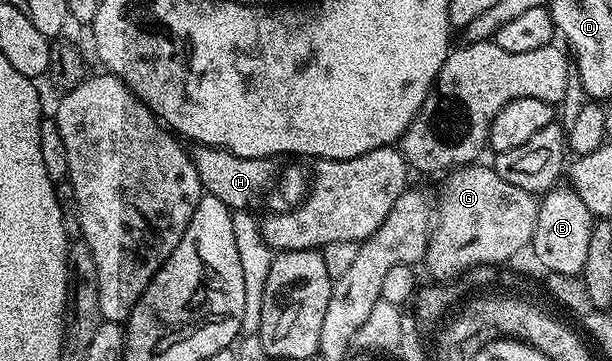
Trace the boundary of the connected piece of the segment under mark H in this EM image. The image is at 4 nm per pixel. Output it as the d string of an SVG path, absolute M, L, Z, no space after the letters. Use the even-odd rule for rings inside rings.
M197 144L191 146L190 156L194 171L198 171L201 190L214 195L214 199L222 199L230 210L257 211L265 208L274 213L289 213L308 196L310 173L299 165L301 162L295 156L239 157L225 149Z

